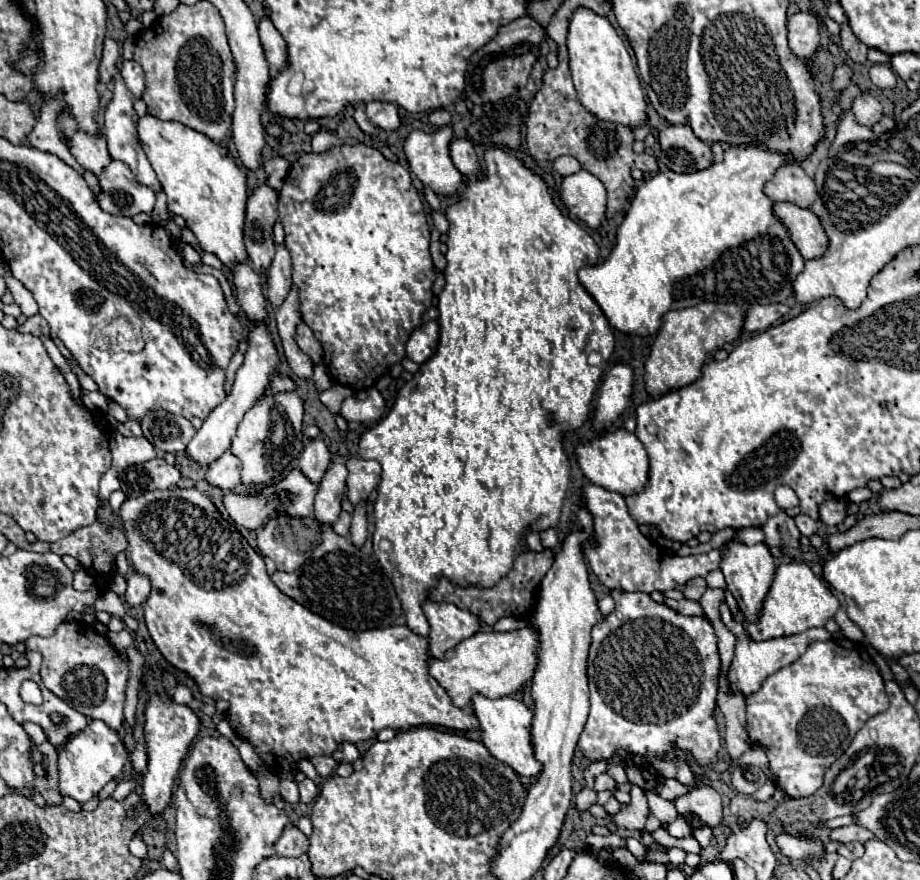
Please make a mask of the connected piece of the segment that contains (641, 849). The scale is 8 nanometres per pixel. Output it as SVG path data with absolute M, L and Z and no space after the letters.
M632 836L626 838L626 844L628 844L628 850L634 854L634 858L636 858L638 862L644 862L648 848L646 848L640 840L636 840L636 838L632 838Z

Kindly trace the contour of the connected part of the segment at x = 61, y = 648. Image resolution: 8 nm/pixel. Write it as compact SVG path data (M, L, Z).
M64 622L48 638L30 636L26 650L38 650L44 658L40 676L44 686L62 698L68 706L86 718L98 718L110 728L120 730L124 720L124 690L128 682L128 666L118 650L84 622Z

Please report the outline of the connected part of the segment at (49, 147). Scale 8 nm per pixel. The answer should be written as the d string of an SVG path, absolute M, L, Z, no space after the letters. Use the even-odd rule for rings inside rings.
M54 96L54 102L48 102L48 106L42 106L38 124L32 130L32 134L28 136L28 144L38 150L56 154L60 160L70 164L80 174L84 172L84 168L70 154L68 146L60 140L60 134L58 134L58 96Z

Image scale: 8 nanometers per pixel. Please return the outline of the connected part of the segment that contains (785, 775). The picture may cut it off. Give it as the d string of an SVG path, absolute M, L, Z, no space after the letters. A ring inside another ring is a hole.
M830 638L826 642L812 642L796 662L778 672L770 674L758 692L746 696L746 730L752 746L762 746L776 772L776 784L792 798L802 798L814 794L824 780L830 764L844 754L844 750L854 740L856 732L874 716L888 708L888 696L884 690L884 680L872 662L866 646L862 642L852 642L846 638Z

